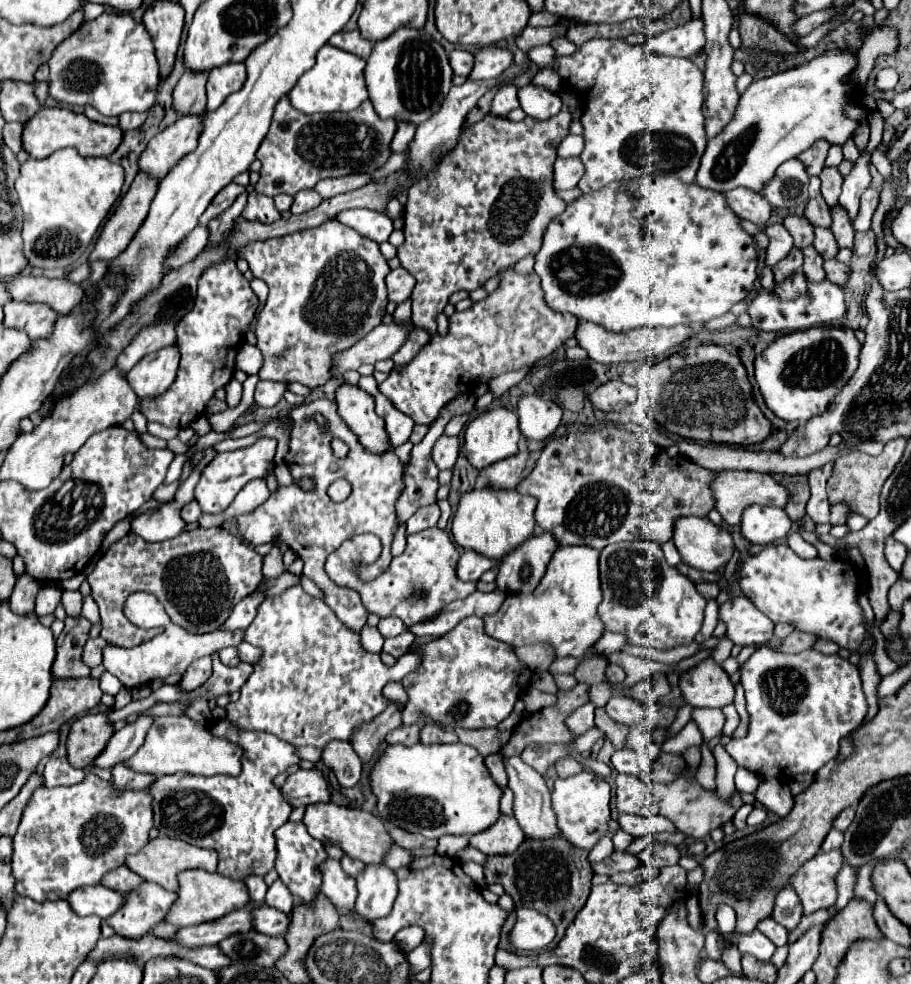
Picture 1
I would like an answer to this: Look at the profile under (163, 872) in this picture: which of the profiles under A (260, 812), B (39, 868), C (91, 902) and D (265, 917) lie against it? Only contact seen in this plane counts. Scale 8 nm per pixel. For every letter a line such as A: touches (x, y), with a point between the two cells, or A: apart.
A: touches (195, 845)
B: touches (136, 852)
C: apart
D: apart

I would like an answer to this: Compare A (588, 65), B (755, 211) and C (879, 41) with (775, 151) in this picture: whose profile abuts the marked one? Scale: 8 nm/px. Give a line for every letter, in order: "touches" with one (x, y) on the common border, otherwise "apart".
A: touches (700, 159)
B: touches (744, 187)
C: touches (856, 64)

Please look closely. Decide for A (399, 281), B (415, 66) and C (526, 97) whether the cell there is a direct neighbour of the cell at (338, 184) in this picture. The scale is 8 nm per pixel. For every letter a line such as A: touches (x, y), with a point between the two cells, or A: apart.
A: apart
B: apart
C: apart

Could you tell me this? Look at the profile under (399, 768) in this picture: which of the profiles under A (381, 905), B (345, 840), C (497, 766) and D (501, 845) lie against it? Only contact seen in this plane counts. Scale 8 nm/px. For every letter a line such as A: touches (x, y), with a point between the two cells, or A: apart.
A: apart
B: touches (381, 819)
C: touches (491, 775)
D: touches (486, 828)

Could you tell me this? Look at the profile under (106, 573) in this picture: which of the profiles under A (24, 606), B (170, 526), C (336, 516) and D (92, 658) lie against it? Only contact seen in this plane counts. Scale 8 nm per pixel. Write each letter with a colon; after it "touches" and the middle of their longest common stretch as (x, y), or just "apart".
A: apart
B: touches (155, 541)
C: touches (246, 541)
D: touches (104, 639)

